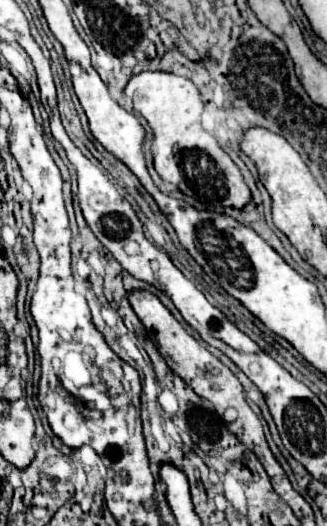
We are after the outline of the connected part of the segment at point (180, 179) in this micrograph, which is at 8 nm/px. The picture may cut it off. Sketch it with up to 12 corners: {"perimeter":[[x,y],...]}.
{"perimeter":[[143,71],[125,95],[153,131],[163,181],[215,209],[251,201],[203,129],[187,77]]}

